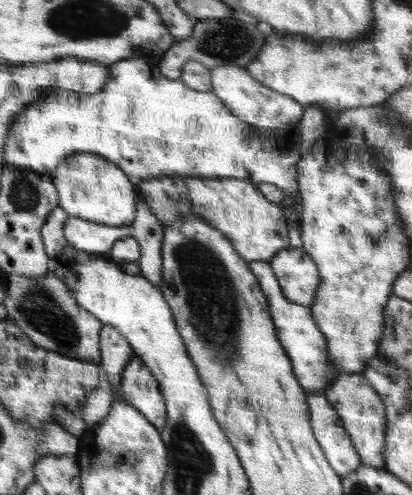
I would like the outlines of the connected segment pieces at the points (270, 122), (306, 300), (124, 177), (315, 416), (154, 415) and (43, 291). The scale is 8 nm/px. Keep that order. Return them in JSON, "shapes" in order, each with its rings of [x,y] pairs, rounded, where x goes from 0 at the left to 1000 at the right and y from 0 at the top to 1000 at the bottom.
{"shapes":[[[[546,131],[512,139],[512,184],[549,212],[556,226],[604,253],[633,261],[701,259],[709,248],[726,246],[735,232],[735,218],[709,196],[672,188],[624,166],[602,143],[578,131]]],[[[689,501],[650,531],[699,606],[733,618],[757,616],[777,558],[765,529],[733,501]]],[[[177,309],[124,349],[146,420],[170,438],[194,438],[260,457],[316,459],[328,444],[333,400],[318,358],[282,329],[228,309]]],[[[789,794],[745,798],[745,814],[760,877],[801,943],[825,962],[864,952],[876,941],[871,919]]],[[[323,717],[299,749],[291,784],[301,792],[301,814],[342,830],[391,873],[403,859],[400,804],[388,792],[388,776],[347,725]]],[[[126,545],[92,562],[22,554],[12,556],[10,564],[17,638],[49,659],[49,667],[75,679],[87,699],[136,709],[165,723],[243,735],[248,695],[240,687],[250,653],[184,610],[182,594],[165,584],[153,564],[141,562]]]]}

